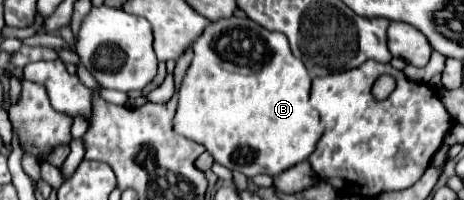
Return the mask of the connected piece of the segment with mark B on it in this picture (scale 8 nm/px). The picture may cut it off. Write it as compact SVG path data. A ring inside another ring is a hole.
M231 17L211 23L211 27L207 27L207 31L193 43L193 53L195 57L179 89L179 105L173 119L175 131L205 145L217 163L241 171L247 179L261 173L277 177L309 159L323 135L323 127L317 111L309 103L313 77L303 61L291 53L285 35L263 29L247 17Z

